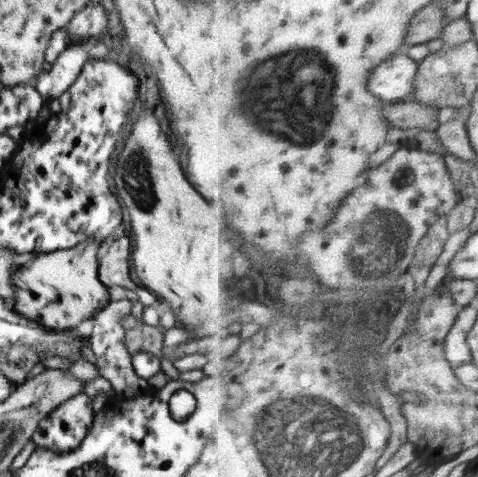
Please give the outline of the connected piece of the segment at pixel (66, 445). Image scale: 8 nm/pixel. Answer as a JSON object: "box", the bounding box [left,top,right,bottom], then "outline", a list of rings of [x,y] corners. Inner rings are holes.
{"box":[31,393,93,454],"outline":[[[83,393],[75,394],[38,421],[31,442],[55,454],[73,451],[87,434],[93,413],[91,399]]]}

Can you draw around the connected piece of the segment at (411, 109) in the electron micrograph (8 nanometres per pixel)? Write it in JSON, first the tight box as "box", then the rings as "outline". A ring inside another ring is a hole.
{"box":[384,101,438,130],"outline":[[[402,101],[397,104],[385,104],[384,118],[391,128],[414,130],[425,127],[426,130],[437,127],[438,110],[432,107]]]}

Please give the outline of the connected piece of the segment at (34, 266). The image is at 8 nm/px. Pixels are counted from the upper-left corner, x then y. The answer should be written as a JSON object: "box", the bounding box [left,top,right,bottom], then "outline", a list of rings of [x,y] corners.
{"box":[7,241,110,330],"outline":[[[88,241],[65,250],[49,252],[35,251],[33,260],[19,264],[13,271],[13,298],[7,305],[17,316],[37,322],[47,330],[77,330],[85,320],[92,320],[110,300],[106,286],[98,279],[97,268],[99,255],[104,246],[96,241]]]}

